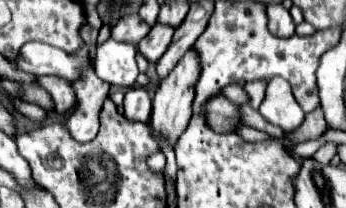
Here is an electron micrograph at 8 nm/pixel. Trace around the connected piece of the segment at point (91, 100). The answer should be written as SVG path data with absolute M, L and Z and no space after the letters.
M87 74L81 82L73 82L77 108L67 118L71 136L79 142L89 142L99 130L99 108L109 96L109 84L99 80L95 74Z

